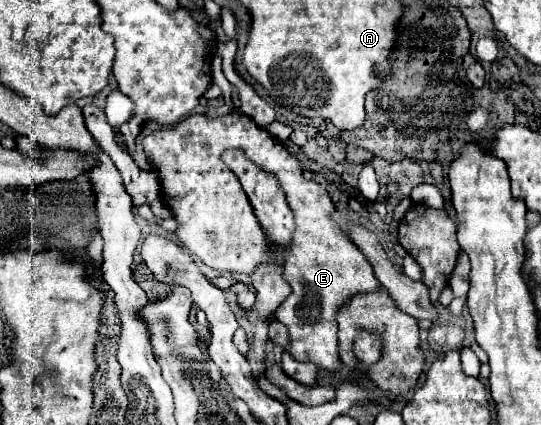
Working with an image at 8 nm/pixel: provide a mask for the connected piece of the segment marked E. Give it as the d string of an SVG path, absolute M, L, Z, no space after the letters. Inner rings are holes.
M236 110L218 118L192 114L172 128L152 132L142 144L162 180L164 202L180 224L176 240L214 270L250 274L256 264L268 260L270 252L250 200L236 180L236 174L224 166L222 152L228 148L240 148L254 164L278 176L296 216L296 232L292 248L284 260L284 278L292 286L292 292L280 308L276 308L276 318L288 328L288 352L292 358L336 372L340 366L336 314L356 294L376 292L380 282L364 254L332 220L334 204L326 188L318 182L304 180L296 156L292 156L252 118L246 118Z

